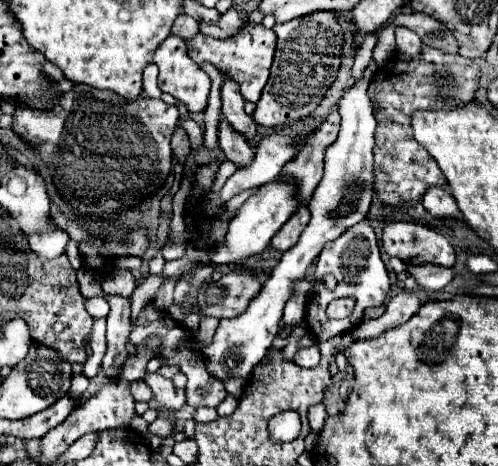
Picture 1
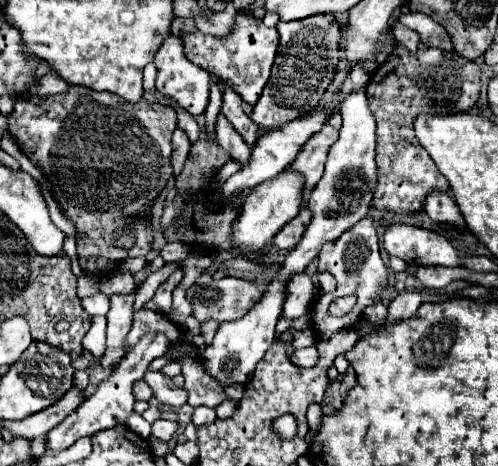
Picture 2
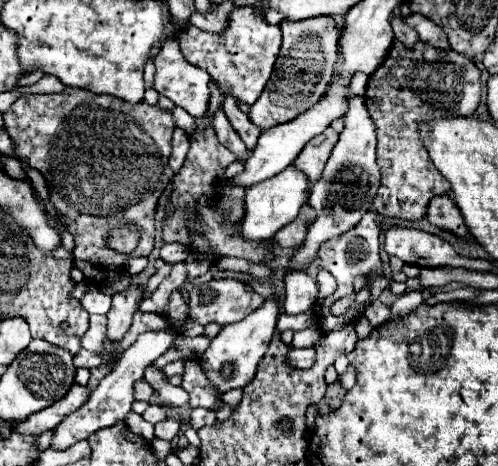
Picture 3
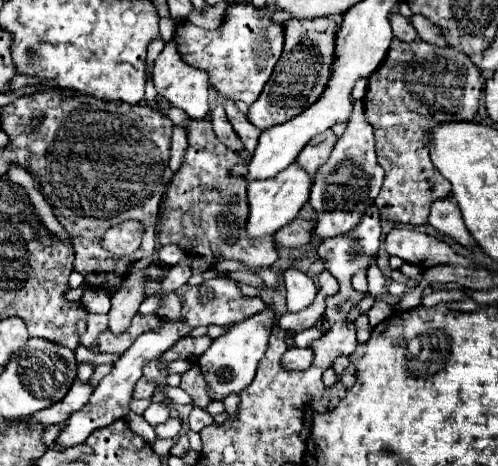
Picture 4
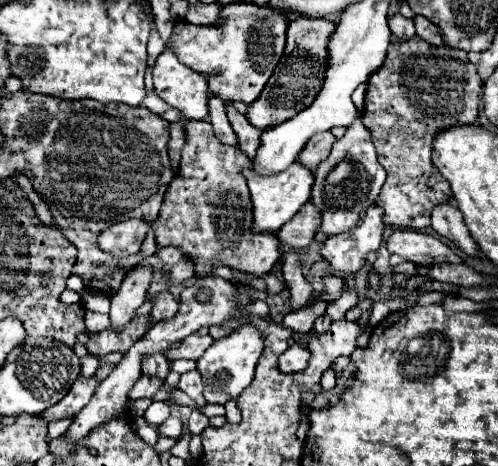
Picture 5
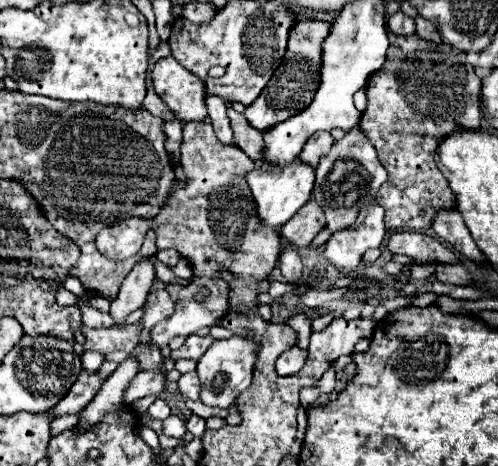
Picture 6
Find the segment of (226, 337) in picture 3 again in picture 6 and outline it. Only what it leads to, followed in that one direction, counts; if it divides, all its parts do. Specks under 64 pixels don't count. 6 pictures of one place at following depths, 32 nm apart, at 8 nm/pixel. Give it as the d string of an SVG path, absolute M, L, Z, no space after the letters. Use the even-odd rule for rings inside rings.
M232 336L228 340L216 340L204 356L198 360L198 376L202 382L202 402L206 406L228 408L252 382L252 372L258 356L258 340L254 336Z

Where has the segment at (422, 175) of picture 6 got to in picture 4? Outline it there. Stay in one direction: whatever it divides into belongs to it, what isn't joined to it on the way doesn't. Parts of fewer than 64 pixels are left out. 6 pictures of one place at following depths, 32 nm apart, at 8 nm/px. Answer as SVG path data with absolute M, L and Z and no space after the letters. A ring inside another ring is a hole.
M416 38L412 44L392 40L384 64L368 78L366 88L366 114L374 126L378 164L384 168L386 178L374 206L382 218L424 224L428 220L430 204L450 194L450 184L434 168L428 156L426 128L436 122L438 116L452 116L452 120L472 120L482 94L480 70L472 60L454 48L436 48Z

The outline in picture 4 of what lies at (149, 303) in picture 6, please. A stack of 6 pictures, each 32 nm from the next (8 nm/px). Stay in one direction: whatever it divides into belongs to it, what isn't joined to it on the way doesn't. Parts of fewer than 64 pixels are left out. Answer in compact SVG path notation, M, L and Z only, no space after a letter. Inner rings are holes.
M170 292L164 298L164 302L162 302L162 306L160 306L160 310L156 314L160 318L164 318L164 320L174 320L176 318L174 314L180 314L180 312L182 312L182 298L176 292Z

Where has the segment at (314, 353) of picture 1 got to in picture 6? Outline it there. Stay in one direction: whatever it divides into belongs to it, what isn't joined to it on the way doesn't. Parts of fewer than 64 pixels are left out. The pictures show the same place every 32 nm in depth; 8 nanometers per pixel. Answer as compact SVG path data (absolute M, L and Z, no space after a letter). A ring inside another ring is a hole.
M294 344L288 352L284 352L284 354L278 358L278 362L276 362L276 372L280 372L282 376L296 374L296 372L300 372L300 368L304 368L306 358L308 358L308 352Z

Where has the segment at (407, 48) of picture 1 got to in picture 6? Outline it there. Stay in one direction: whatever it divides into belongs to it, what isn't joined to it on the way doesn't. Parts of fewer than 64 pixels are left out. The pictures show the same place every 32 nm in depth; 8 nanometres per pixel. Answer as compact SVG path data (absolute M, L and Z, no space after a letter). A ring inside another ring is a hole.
M396 12L396 14L388 16L388 28L396 36L412 36L414 34L414 20L404 16L402 12Z

